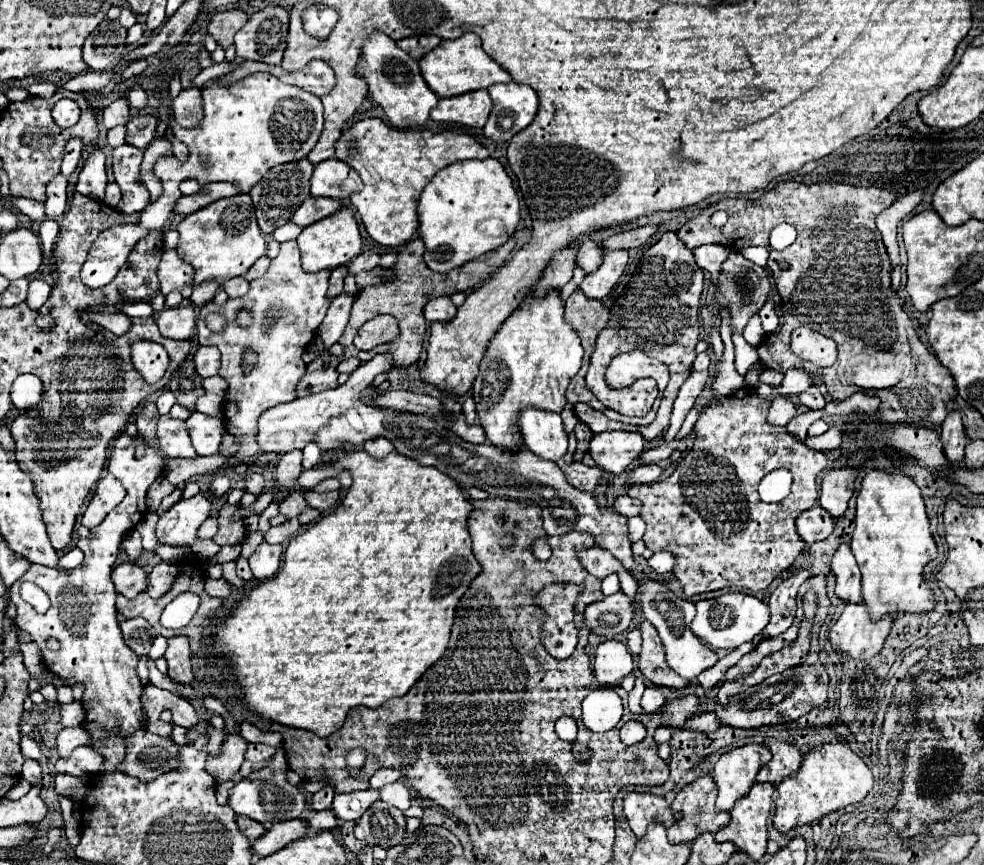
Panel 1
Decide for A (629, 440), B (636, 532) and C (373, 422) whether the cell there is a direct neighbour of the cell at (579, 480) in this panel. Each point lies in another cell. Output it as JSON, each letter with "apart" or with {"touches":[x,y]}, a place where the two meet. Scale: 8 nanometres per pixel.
{"A":{"touches":[603,468]},"B":"apart","C":{"touches":[572,484]}}

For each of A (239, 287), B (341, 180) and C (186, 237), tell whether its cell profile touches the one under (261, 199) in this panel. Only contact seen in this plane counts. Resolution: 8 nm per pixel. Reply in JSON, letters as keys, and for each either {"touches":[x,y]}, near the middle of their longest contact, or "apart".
{"A":"apart","B":{"touches":[309,181]},"C":{"touches":[255,216]}}

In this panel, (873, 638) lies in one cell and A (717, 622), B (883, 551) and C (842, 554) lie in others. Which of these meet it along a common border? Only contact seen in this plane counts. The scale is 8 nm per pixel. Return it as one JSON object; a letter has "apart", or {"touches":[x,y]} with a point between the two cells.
{"A":"apart","B":{"touches":[871,615]},"C":{"touches":[853,601]}}

